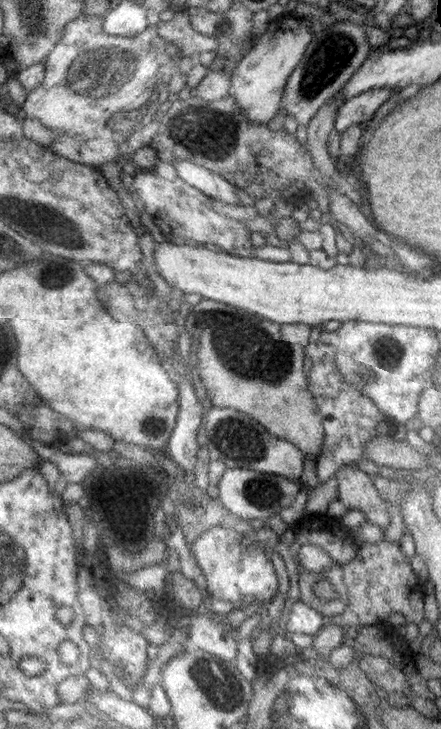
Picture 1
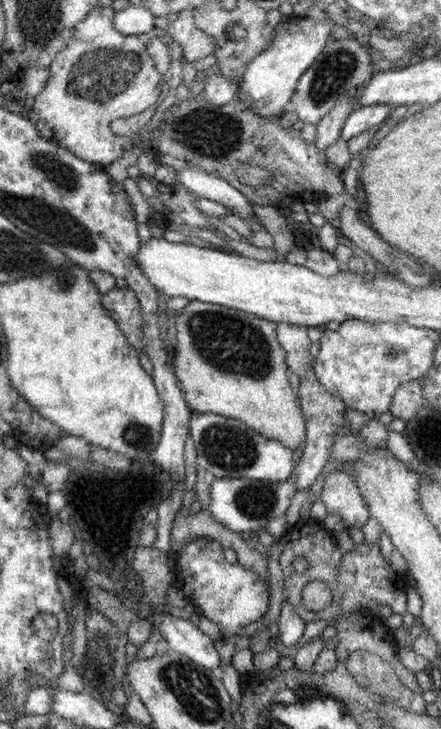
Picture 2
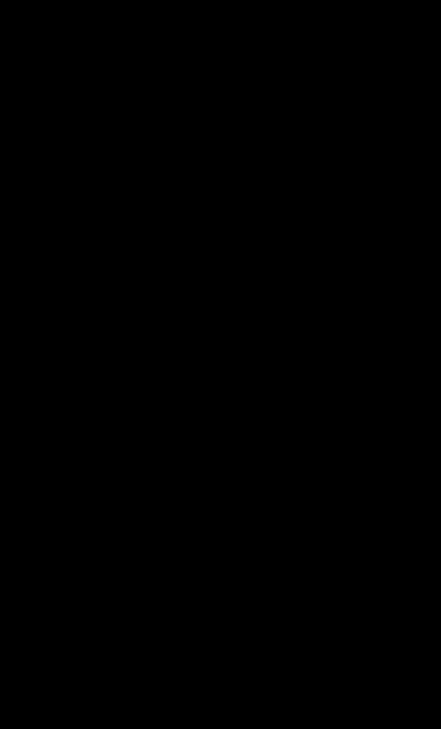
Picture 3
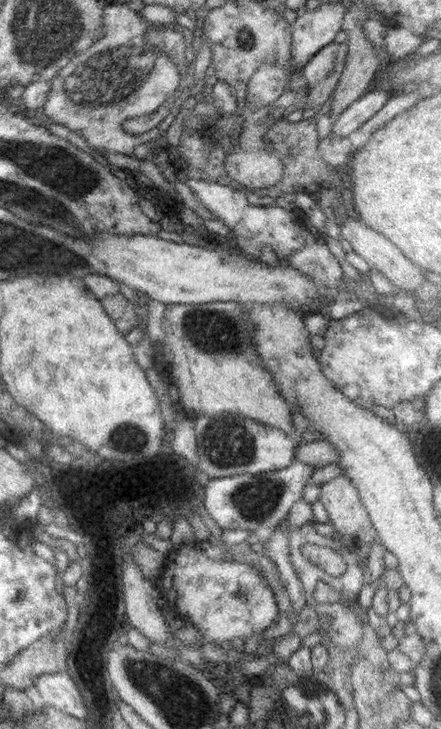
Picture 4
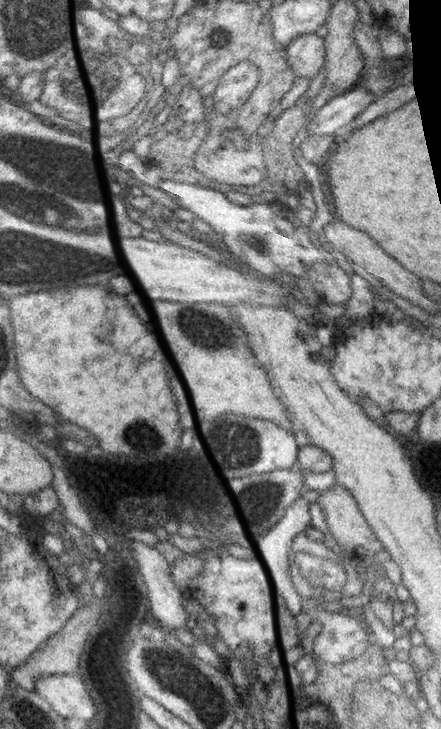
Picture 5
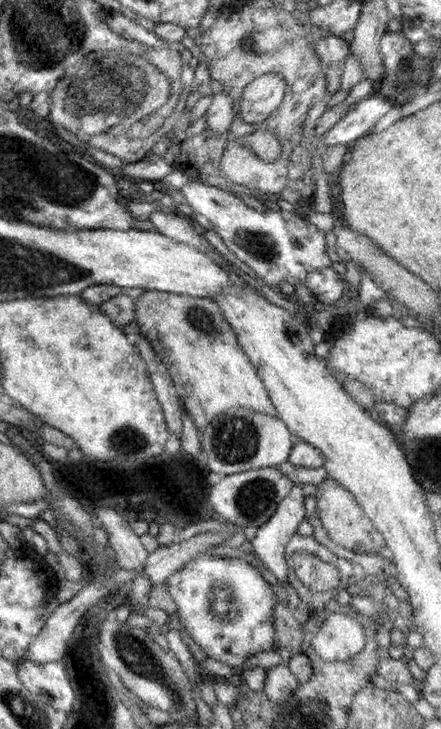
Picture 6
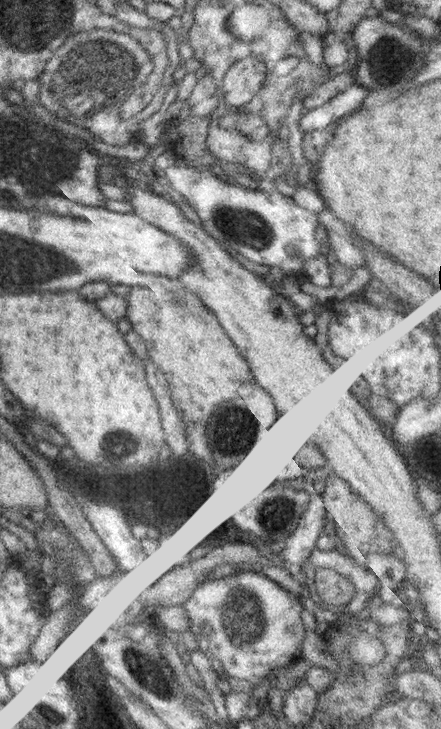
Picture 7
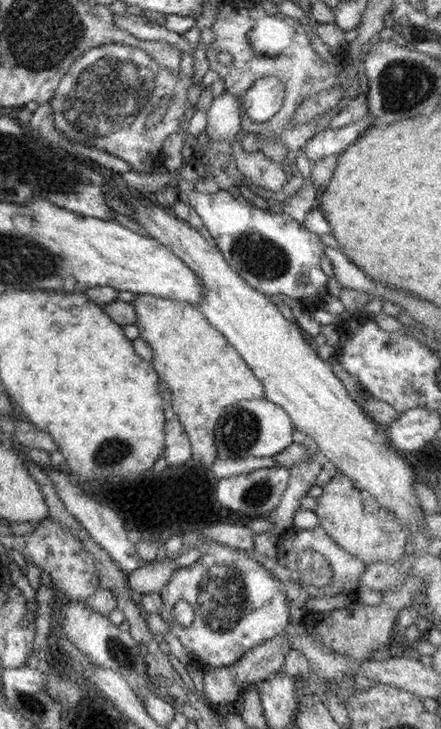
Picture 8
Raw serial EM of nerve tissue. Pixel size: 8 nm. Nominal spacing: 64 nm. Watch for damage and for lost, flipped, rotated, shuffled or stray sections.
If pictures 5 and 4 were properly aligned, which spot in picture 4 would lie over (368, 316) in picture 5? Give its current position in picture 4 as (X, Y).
(363, 307)

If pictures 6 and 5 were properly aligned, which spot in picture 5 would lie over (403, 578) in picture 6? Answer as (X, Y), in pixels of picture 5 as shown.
(407, 582)

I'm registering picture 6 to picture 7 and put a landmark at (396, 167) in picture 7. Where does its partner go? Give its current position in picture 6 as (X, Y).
(410, 182)

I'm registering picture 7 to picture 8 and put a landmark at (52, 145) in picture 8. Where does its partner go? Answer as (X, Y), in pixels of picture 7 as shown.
(39, 128)

